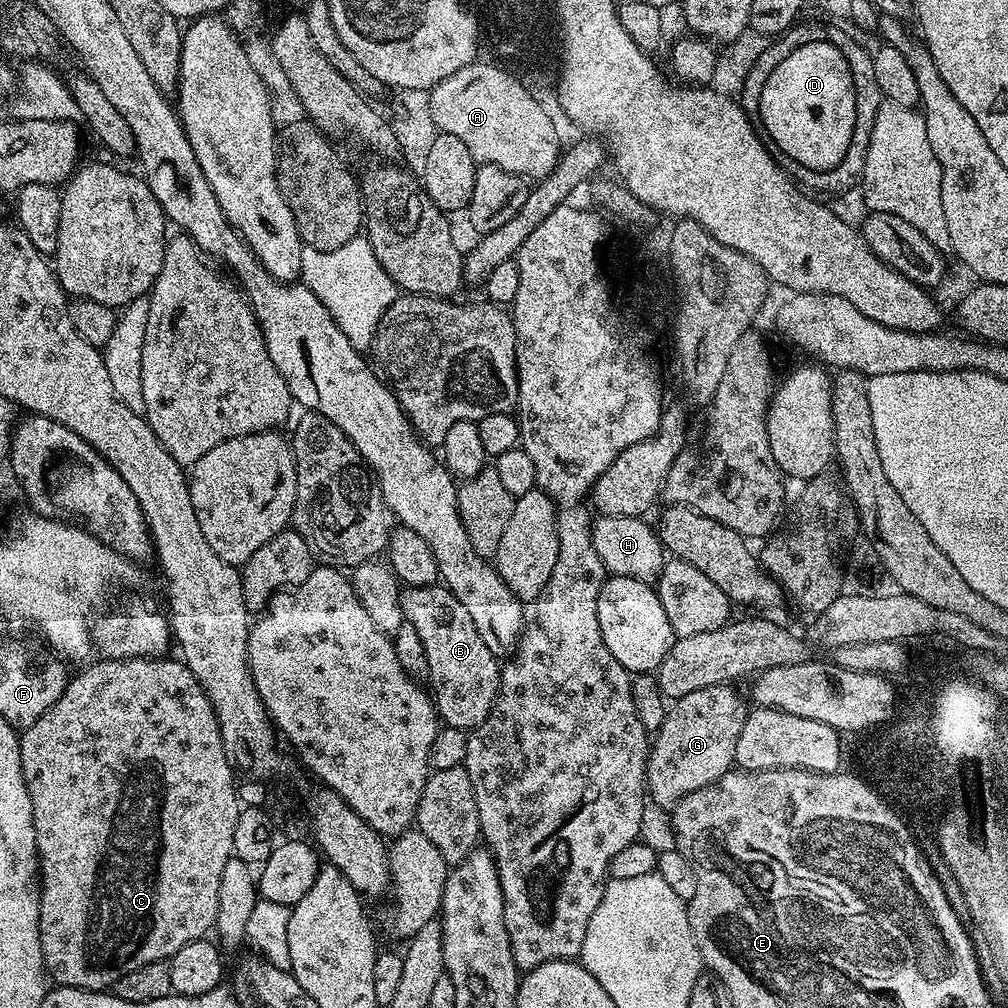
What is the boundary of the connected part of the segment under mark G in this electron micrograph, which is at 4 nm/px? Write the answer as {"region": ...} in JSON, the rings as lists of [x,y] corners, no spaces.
{"region":[[[719,684],[718,686],[706,686],[702,690],[693,690],[691,694],[679,697],[675,701],[674,706],[671,705],[667,709],[665,714],[665,721],[662,722],[662,726],[654,733],[654,739],[650,744],[650,751],[648,753],[648,775],[646,777],[646,792],[656,804],[668,804],[667,806],[675,806],[679,800],[686,794],[694,794],[694,790],[702,790],[706,786],[713,784],[715,780],[721,780],[727,772],[733,771],[735,765],[735,746],[738,743],[738,738],[742,734],[742,728],[744,727],[747,716],[750,711],[750,704],[747,699],[745,701],[738,693],[735,692],[735,687],[727,684]]]}

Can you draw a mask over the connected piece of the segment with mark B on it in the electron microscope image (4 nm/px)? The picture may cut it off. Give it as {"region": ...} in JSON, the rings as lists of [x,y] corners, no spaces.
{"region":[[[405,587],[400,594],[400,605],[405,621],[412,623],[414,629],[418,630],[422,647],[426,650],[428,680],[432,684],[430,692],[441,721],[450,728],[472,731],[486,720],[493,702],[499,696],[499,659],[478,634],[466,606],[448,588]]]}

